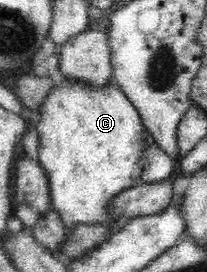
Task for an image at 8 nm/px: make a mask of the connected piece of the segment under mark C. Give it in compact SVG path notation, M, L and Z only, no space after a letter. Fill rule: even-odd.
M67 78L61 86L55 86L54 89L47 94L46 101L40 107L41 118L35 128L39 135L39 164L45 170L47 184L49 185L49 196L52 209L59 215L65 233L72 233L78 225L114 225L114 217L110 216L110 201L114 201L114 197L118 197L125 189L134 187L140 183L140 175L144 169L145 150L149 138L146 129L141 122L141 117L137 109L130 103L130 100L120 90L120 86L113 80L110 85L104 85L102 89L93 89L93 86L85 85L82 81L73 81L73 78Z

